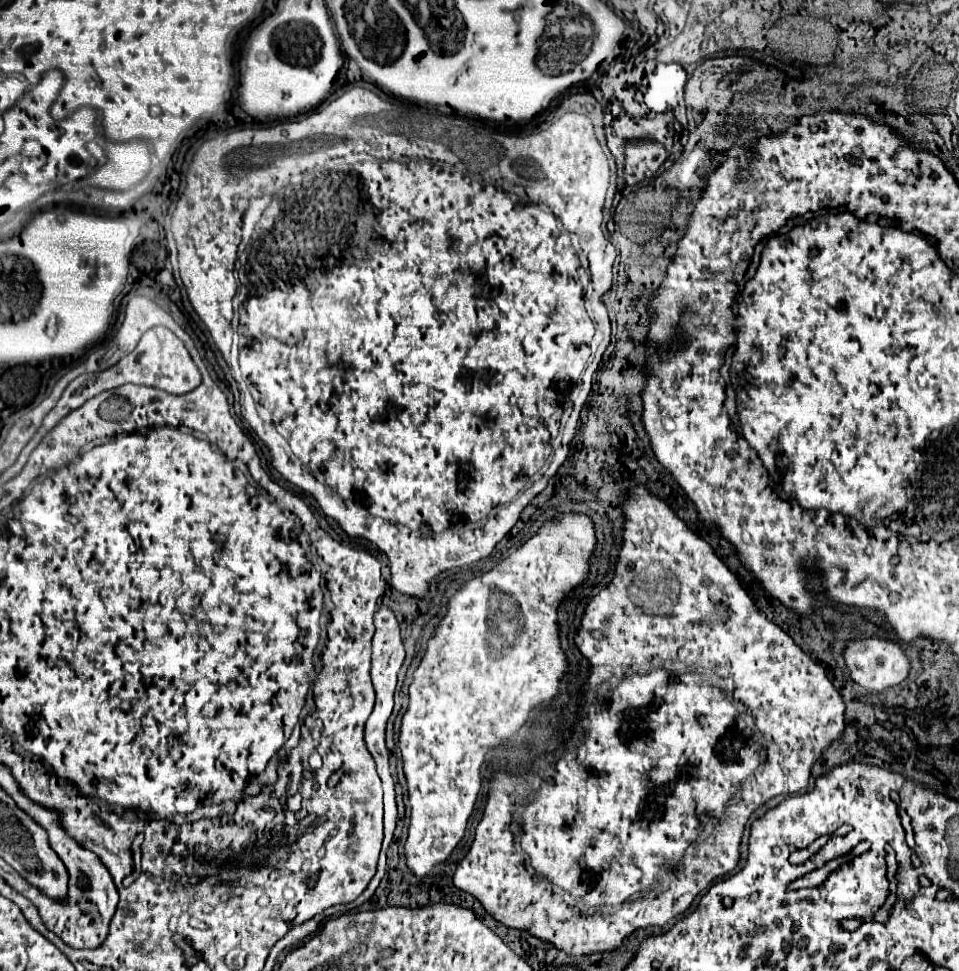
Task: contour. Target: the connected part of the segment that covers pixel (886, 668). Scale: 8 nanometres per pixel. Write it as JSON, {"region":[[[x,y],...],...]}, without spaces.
{"region":[[[862,638],[856,642],[848,642],[842,650],[842,656],[852,680],[862,688],[874,690],[874,692],[884,692],[892,686],[902,684],[910,672],[910,660],[904,654],[904,650],[898,644],[882,638]]]}

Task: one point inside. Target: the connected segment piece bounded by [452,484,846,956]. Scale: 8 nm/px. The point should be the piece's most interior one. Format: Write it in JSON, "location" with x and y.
{"location":[594,829]}

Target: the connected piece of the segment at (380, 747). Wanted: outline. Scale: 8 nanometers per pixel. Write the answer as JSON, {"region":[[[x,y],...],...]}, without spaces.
{"region":[[[386,606],[378,608],[378,612],[374,614],[374,626],[376,626],[376,632],[372,638],[372,684],[376,690],[376,704],[374,704],[374,710],[364,726],[364,740],[366,740],[366,746],[376,762],[376,770],[378,770],[378,776],[384,786],[384,844],[386,844],[386,828],[396,828],[396,800],[394,800],[394,780],[388,770],[388,748],[384,744],[384,732],[386,732],[386,722],[394,708],[396,676],[404,662],[404,646],[400,640],[400,626],[398,626],[394,614]]]}

